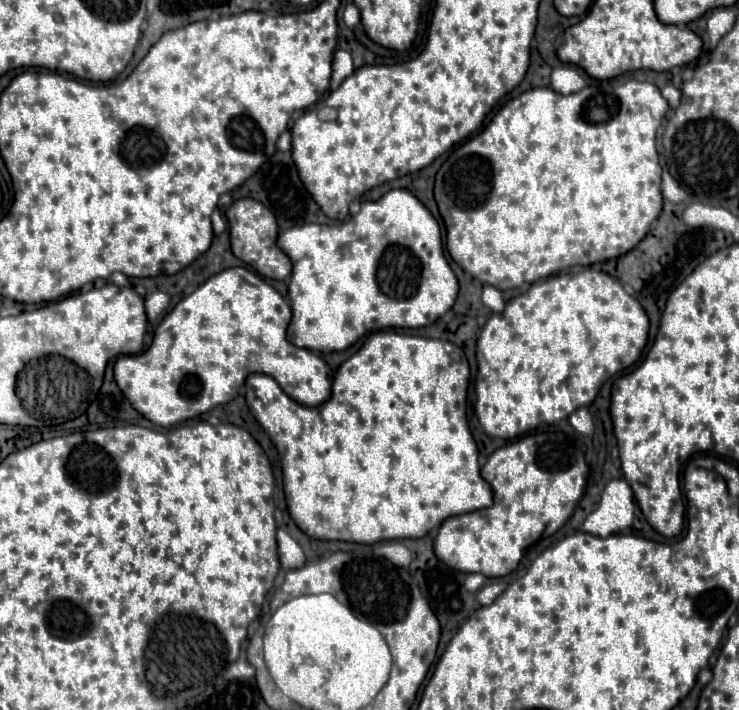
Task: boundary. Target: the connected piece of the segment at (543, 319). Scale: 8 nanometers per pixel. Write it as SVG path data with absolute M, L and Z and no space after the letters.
M597 270L575 276L553 276L533 284L525 294L507 302L501 314L491 314L477 338L475 414L489 436L513 440L539 424L553 424L596 398L605 376L636 364L647 344L649 318L643 306L623 286Z

